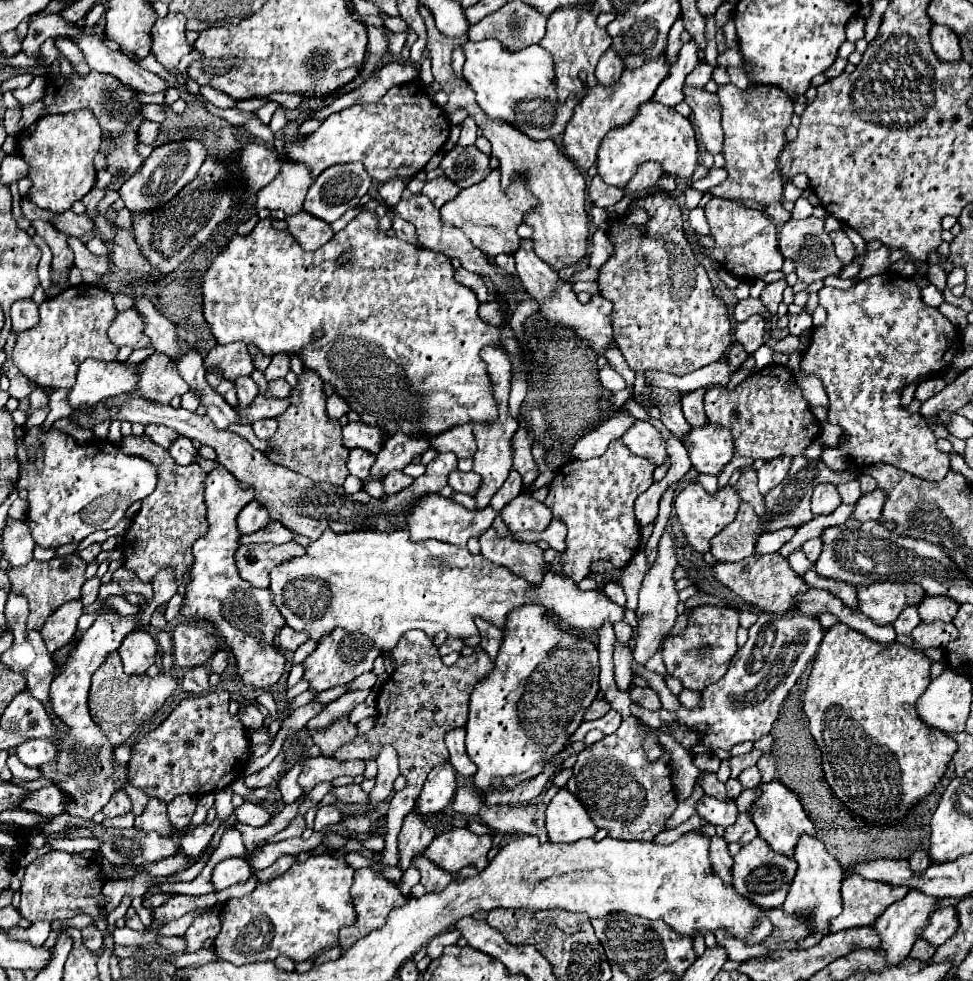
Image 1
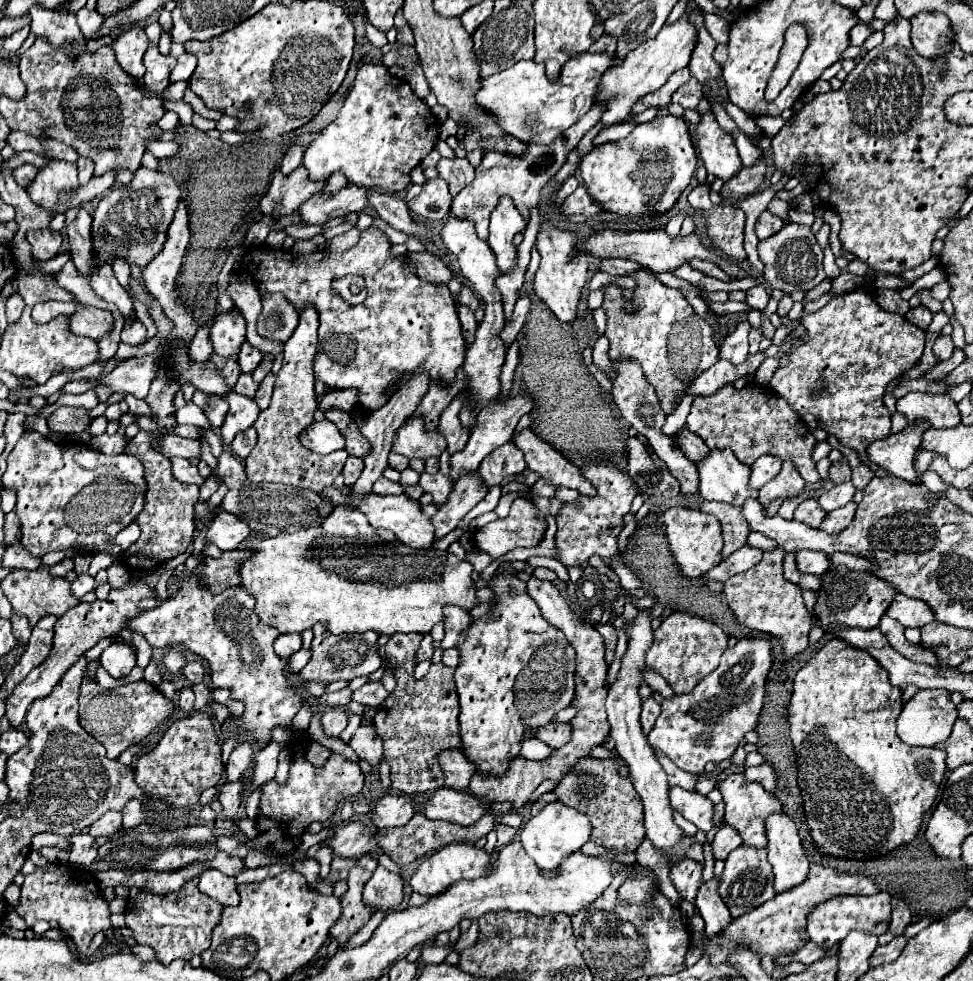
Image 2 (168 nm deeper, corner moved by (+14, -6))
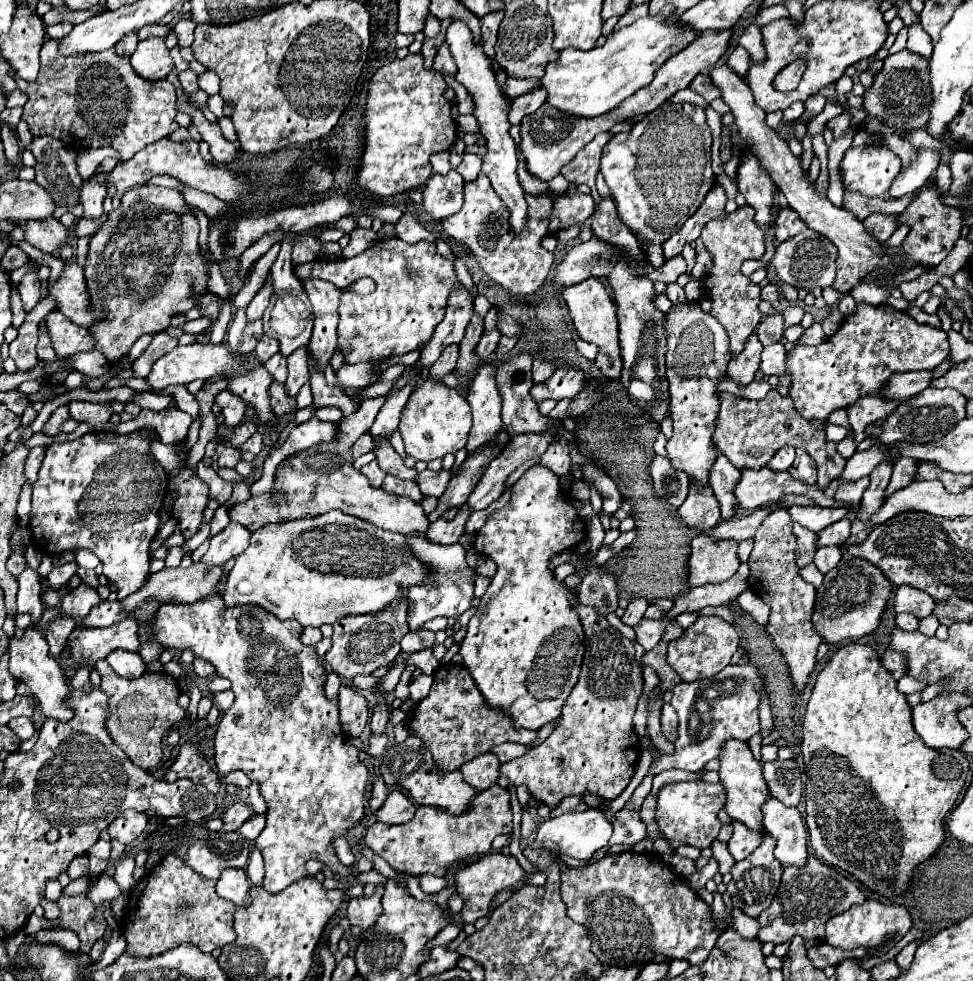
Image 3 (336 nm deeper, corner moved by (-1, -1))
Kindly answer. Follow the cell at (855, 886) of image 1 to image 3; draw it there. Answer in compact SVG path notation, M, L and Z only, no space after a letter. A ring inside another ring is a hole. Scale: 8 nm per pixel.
M865 900L863 904L851 906L851 910L845 910L837 916L833 916L825 924L825 942L843 950L853 950L857 946L873 948L873 946L885 946L893 948L913 926L911 914L901 904L883 904L877 900Z

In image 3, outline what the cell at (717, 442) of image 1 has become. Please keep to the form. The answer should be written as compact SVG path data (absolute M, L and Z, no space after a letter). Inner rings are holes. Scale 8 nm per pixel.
M743 468L741 470L741 480L735 484L733 494L741 508L755 510L761 506L771 506L777 508L777 502L783 494L805 494L815 500L819 506L843 506L837 504L835 500L823 498L823 492L817 486L807 486L799 480L793 480L789 472L773 472L771 468Z

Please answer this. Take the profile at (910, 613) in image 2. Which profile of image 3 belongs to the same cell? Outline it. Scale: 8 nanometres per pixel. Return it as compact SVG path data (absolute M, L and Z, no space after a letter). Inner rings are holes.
M899 586L895 592L895 612L909 612L917 618L925 618L933 614L933 608L935 600L913 586Z

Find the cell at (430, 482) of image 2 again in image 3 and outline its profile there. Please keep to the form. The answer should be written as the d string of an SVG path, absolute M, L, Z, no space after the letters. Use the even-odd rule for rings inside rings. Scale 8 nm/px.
M423 470L423 472L419 474L417 484L419 484L419 488L421 488L421 492L423 492L425 496L437 496L437 498L439 498L439 496L445 492L449 480L451 480L451 472L447 472L447 470L441 470L441 472Z

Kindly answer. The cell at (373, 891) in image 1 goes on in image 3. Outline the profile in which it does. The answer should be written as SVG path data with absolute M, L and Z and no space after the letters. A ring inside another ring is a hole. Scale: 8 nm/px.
M379 884L373 896L351 898L347 904L347 920L351 922L351 926L359 926L363 932L367 932L381 914L381 896L383 886Z

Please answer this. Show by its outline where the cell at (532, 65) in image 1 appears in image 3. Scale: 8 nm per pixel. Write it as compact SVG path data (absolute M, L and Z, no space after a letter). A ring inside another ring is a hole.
M667 8L655 18L639 18L631 26L611 32L603 46L585 52L575 48L561 50L559 58L545 66L545 76L541 78L541 88L547 92L545 104L579 118L595 118L617 108L627 96L635 94L641 86L647 86L655 76L655 70L667 58L699 36L679 22L667 24L665 20L671 12L673 8Z

